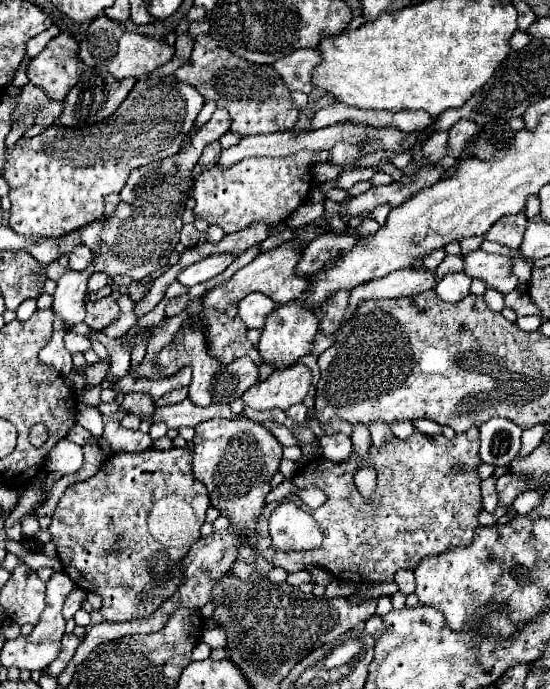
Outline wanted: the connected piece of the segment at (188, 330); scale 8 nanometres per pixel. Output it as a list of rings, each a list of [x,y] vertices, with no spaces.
[[[184,324],[178,332],[182,332],[182,340],[178,340],[178,348],[162,348],[156,356],[156,366],[165,371],[163,377],[174,375],[180,368],[192,368],[192,384],[190,384],[190,400],[198,406],[210,404],[210,380],[214,372],[220,368],[214,356],[210,358],[206,352],[206,336],[202,336],[202,328],[194,328],[194,324]]]

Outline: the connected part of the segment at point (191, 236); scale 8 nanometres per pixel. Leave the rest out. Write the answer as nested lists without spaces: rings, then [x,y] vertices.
[[[184,224],[182,228],[182,234],[180,234],[180,242],[186,246],[186,248],[194,248],[196,242],[200,238],[200,232],[194,228],[194,224]]]

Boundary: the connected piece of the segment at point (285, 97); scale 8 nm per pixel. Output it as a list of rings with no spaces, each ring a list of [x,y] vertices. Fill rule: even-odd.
[[[208,34],[196,36],[192,56],[176,70],[176,78],[194,86],[206,102],[212,100],[216,106],[226,108],[232,116],[232,132],[240,136],[292,130],[298,120],[298,110],[292,104],[290,90],[284,86],[274,68],[266,64],[252,64],[234,56],[232,52],[220,48]]]

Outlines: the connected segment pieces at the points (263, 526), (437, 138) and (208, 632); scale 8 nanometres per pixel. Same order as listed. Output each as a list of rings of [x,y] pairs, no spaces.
[[[470,428],[468,432],[456,434],[452,440],[444,438],[442,434],[438,436],[426,436],[418,430],[414,430],[412,436],[400,440],[400,438],[390,438],[384,442],[382,448],[370,448],[370,462],[378,470],[376,478],[376,490],[370,498],[362,498],[354,484],[354,460],[342,460],[342,462],[332,462],[332,460],[310,460],[304,466],[298,468],[294,476],[296,488],[306,488],[306,486],[318,486],[326,492],[328,500],[324,506],[318,510],[310,510],[310,516],[316,516],[316,522],[324,534],[322,546],[306,552],[278,552],[270,540],[268,534],[268,518],[272,510],[278,506],[276,502],[266,504],[262,508],[262,516],[258,518],[258,528],[254,528],[254,534],[258,538],[256,548],[258,552],[272,564],[280,566],[286,572],[298,572],[304,570],[306,566],[322,566],[326,568],[334,578],[338,580],[350,580],[356,584],[362,582],[392,582],[394,574],[398,570],[414,570],[422,558],[426,556],[438,556],[442,552],[454,550],[458,546],[466,546],[472,542],[474,530],[480,526],[478,524],[478,514],[482,512],[482,498],[480,498],[480,476],[478,476],[478,466],[482,464],[478,456],[478,428]]]
[[[434,132],[428,140],[424,140],[422,144],[422,152],[424,158],[430,164],[436,164],[442,160],[442,156],[446,156],[446,148],[448,148],[448,132]]]
[[[206,628],[202,632],[202,642],[206,642],[210,648],[224,648],[226,646],[226,634],[222,628]]]

